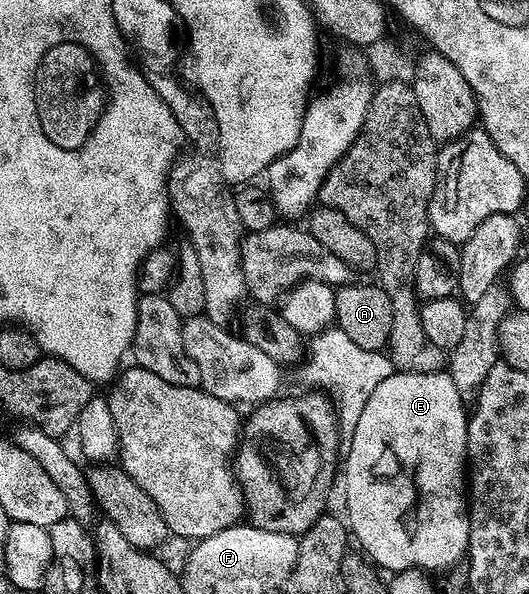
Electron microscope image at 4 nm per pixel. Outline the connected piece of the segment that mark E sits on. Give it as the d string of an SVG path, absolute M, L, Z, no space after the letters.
M394 372L371 392L371 400L363 404L363 412L359 416L359 424L355 424L352 434L348 435L349 451L343 454L343 478L345 474L345 510L349 513L347 526L352 537L362 546L360 549L382 571L396 572L398 570L418 567L426 572L444 572L455 562L464 557L469 548L469 503L467 501L467 455L469 453L469 419L467 408L461 404L463 396L452 384L448 372L439 374L402 374Z

